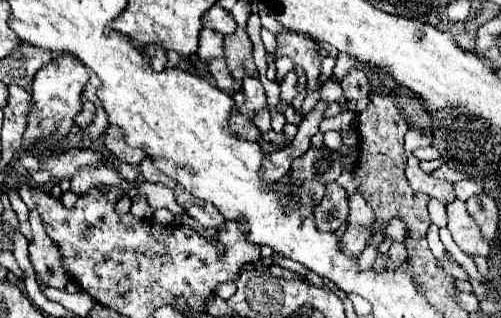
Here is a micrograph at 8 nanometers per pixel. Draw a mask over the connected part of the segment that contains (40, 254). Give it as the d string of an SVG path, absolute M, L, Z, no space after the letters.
M29 212L29 222L33 228L33 242L29 244L29 254L31 254L31 260L37 268L37 272L41 274L41 278L47 286L65 290L65 284L69 282L69 274L63 266L57 244L47 236L37 212Z

